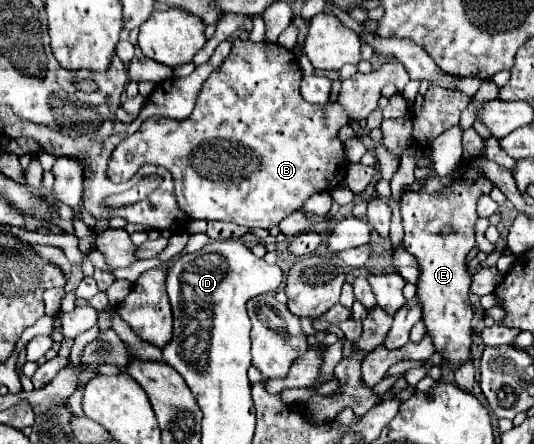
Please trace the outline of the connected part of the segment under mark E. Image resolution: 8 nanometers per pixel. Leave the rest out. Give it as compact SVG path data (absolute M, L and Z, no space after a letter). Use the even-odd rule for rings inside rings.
M468 129L464 131L464 159L462 159L462 167L458 167L452 175L448 177L430 177L428 183L416 191L416 193L408 193L400 197L400 211L402 211L402 221L404 221L404 249L408 253L414 255L414 259L418 261L418 283L416 283L416 299L422 305L422 321L426 325L426 335L432 339L436 353L452 367L460 367L468 357L470 357L470 345L472 345L472 317L474 311L470 307L470 273L464 267L464 259L466 253L476 245L474 243L474 221L476 221L476 199L482 193L490 193L490 189L494 187L490 181L482 179L476 169L472 167L472 163L482 155L482 137L474 131ZM444 225L452 225L454 229L458 229L452 235L442 237L440 229Z

